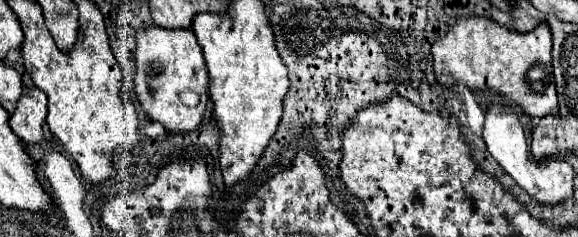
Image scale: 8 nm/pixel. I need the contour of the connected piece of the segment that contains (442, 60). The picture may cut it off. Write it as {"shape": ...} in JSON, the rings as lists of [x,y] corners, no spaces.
{"shape":[[[457,16],[443,38],[433,42],[433,70],[437,82],[453,86],[457,82],[471,90],[493,90],[519,106],[531,118],[555,116],[557,92],[551,68],[551,32],[547,24],[539,24],[531,32],[515,32],[493,18]]]}

